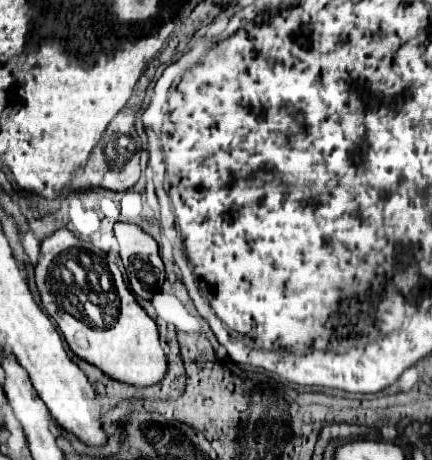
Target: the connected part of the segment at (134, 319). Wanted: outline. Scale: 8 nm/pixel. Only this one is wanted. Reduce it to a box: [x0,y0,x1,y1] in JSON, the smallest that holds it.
[35,228,167,388]

